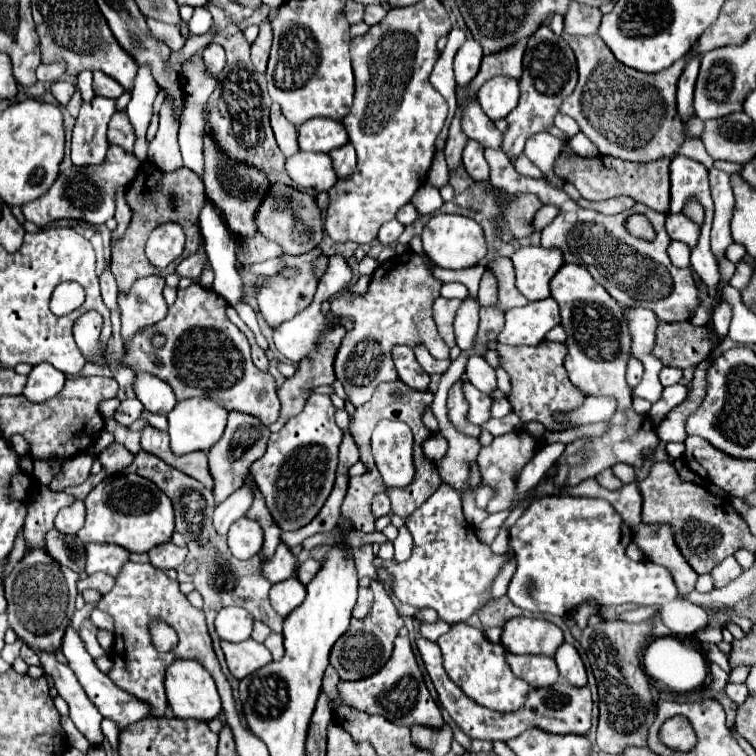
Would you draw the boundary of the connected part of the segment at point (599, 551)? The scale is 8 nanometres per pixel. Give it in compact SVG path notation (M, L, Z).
M560 494L532 502L510 530L510 546L518 558L518 568L508 586L508 598L524 610L566 616L580 602L594 598L602 606L634 602L638 606L660 604L664 624L690 636L708 624L700 606L678 600L674 580L664 566L632 562L624 550L632 534L616 510L600 498L574 498Z

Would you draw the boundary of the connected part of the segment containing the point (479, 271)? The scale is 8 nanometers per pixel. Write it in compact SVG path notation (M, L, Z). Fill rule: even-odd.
M478 264L474 268L466 268L466 270L434 268L434 276L443 283L462 282L468 288L468 292L470 292L470 298L476 300L476 296L478 296L478 284L480 284L484 270L486 268L482 264Z

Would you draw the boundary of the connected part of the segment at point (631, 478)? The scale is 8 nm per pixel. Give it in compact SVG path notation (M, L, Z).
M618 464L618 466L614 466L612 470L614 470L614 474L616 474L624 484L630 484L630 482L636 482L636 480L638 480L638 478L636 478L636 472L634 472L632 466Z

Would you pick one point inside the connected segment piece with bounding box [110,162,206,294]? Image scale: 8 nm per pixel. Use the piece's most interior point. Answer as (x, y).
(157, 196)

